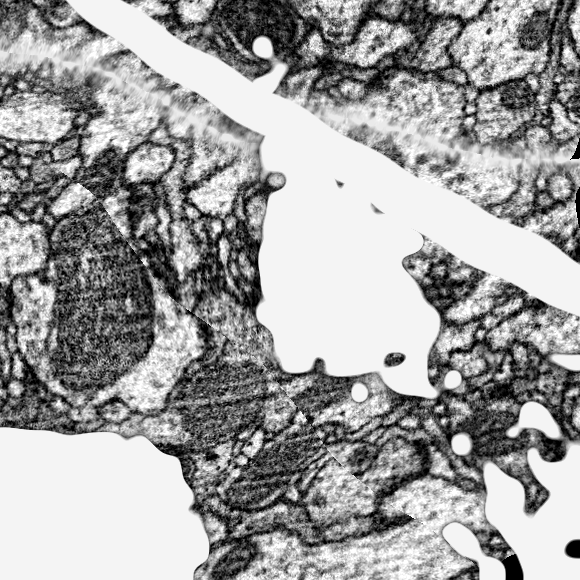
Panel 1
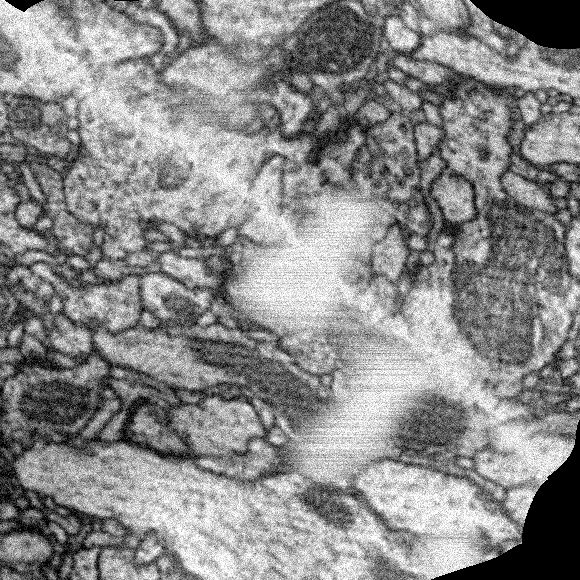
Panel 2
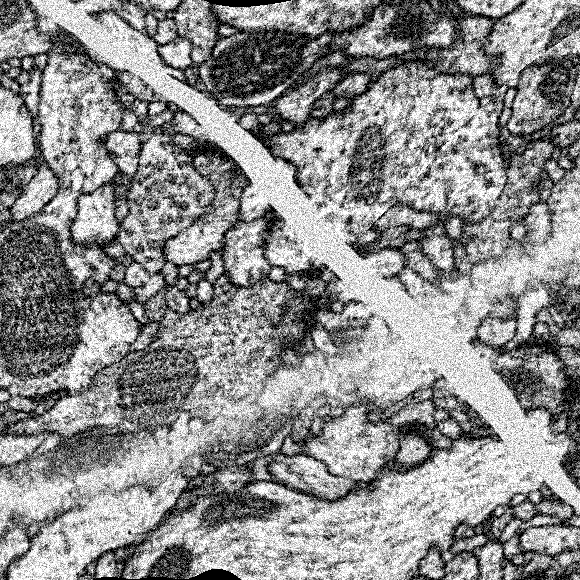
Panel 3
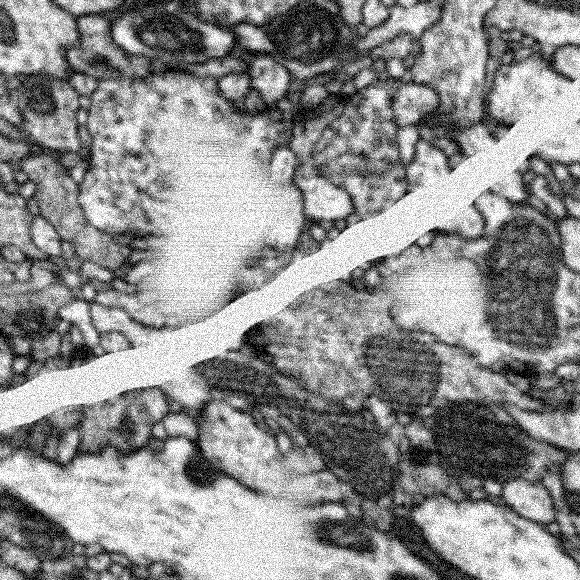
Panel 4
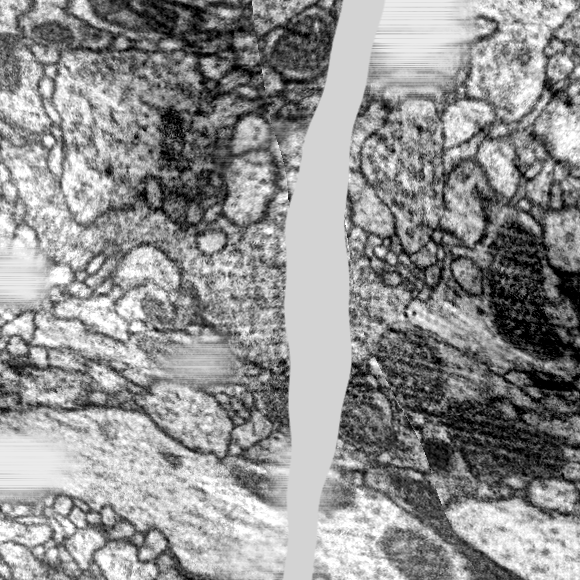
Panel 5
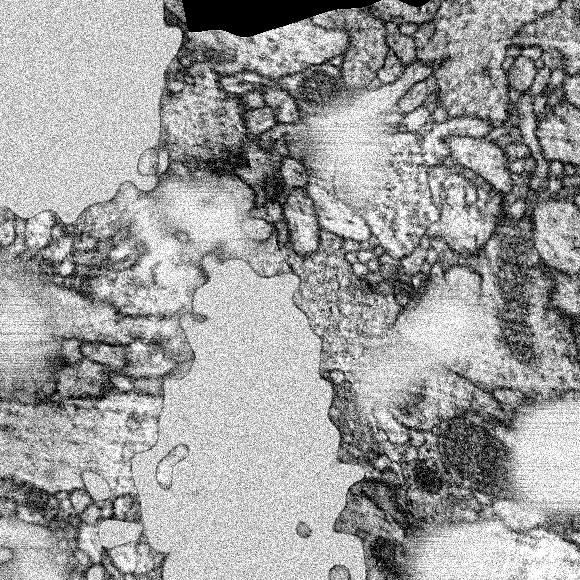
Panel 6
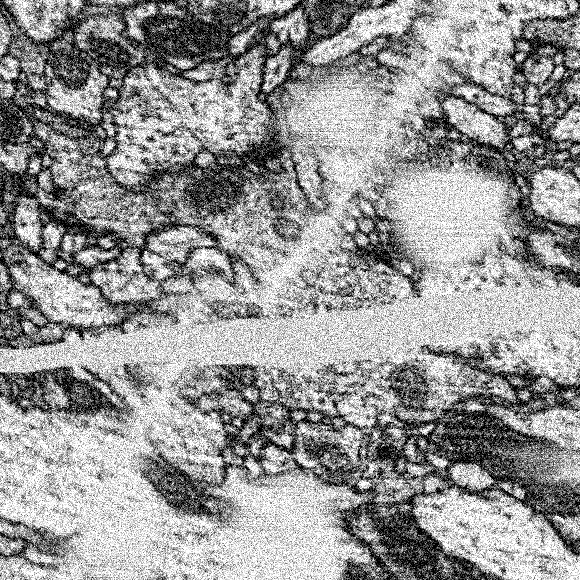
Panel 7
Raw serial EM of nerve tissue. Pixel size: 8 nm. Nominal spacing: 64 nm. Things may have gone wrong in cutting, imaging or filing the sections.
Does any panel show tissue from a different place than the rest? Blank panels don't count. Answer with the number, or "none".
none

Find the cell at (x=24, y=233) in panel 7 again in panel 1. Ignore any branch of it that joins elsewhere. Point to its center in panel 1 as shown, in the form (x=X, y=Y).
(x=560, y=187)

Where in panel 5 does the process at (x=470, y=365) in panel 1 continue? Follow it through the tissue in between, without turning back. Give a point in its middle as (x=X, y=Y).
(x=62, y=360)

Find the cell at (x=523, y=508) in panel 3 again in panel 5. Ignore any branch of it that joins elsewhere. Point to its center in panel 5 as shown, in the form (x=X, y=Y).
(x=62, y=505)

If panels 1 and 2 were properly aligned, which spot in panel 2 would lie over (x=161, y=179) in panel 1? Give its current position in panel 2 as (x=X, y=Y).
(x=437, y=212)

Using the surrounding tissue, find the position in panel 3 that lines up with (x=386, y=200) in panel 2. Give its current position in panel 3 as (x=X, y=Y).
(x=167, y=221)

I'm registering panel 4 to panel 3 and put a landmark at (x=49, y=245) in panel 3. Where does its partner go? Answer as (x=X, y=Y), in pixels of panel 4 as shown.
(x=501, y=234)

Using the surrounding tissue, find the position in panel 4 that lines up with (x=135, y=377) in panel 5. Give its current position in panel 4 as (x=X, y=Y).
(x=183, y=394)

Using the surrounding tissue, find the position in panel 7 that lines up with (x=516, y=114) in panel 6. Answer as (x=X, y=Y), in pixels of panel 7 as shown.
(x=528, y=103)

